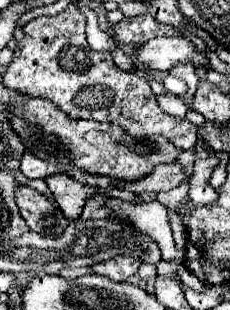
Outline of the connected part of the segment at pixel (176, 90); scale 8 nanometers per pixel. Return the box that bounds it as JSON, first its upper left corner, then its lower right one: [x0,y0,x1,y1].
[164,76,188,96]

